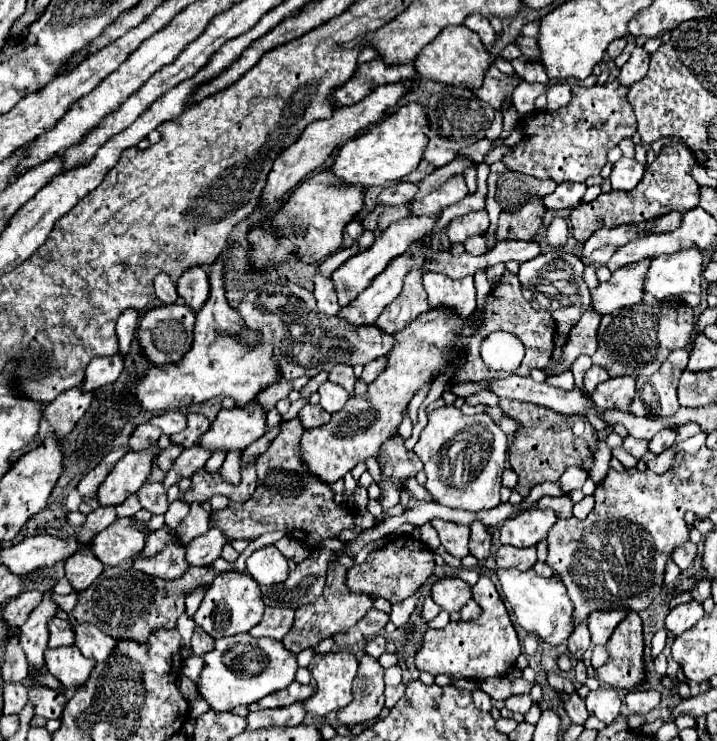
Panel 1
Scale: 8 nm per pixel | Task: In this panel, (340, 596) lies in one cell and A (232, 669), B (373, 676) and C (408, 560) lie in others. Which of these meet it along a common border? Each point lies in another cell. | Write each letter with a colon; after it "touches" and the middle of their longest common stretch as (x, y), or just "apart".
A: touches (287, 649)
B: apart
C: touches (355, 591)

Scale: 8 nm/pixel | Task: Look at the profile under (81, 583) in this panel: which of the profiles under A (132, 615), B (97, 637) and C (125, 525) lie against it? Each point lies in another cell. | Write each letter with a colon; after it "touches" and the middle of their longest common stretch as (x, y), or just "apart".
A: touches (92, 582)
B: apart
C: touches (95, 556)

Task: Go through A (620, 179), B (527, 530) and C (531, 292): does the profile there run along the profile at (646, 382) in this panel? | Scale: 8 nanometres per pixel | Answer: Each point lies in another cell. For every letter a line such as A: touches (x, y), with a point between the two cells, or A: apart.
A: apart
B: apart
C: apart

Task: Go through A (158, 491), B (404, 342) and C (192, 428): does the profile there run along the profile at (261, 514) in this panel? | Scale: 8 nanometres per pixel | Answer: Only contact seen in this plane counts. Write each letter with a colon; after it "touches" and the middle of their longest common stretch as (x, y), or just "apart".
A: apart
B: touches (305, 465)
C: apart

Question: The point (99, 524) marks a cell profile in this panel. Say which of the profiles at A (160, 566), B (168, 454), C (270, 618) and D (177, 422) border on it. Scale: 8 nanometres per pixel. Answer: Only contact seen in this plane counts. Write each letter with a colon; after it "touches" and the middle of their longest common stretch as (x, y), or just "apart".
A: apart
B: apart
C: apart
D: apart

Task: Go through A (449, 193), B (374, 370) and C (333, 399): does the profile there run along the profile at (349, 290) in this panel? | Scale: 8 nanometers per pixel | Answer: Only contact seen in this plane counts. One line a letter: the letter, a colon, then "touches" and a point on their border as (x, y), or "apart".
A: touches (425, 215)
B: apart
C: apart

